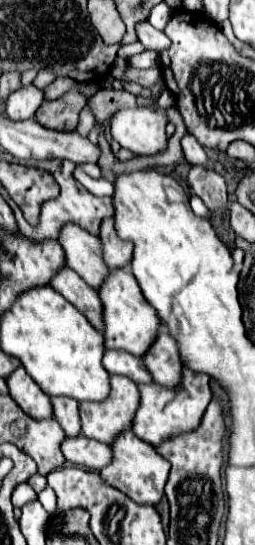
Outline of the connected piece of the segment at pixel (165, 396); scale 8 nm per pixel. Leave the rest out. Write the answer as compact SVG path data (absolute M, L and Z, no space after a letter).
M184 369L182 375L182 383L180 383L180 391L170 391L158 383L150 383L150 385L140 385L140 407L136 411L134 417L134 425L132 431L146 443L158 447L162 441L168 441L170 437L178 437L182 433L190 433L194 431L200 421L202 415L212 399L210 393L210 377L206 375L196 375L190 373L188 369Z

